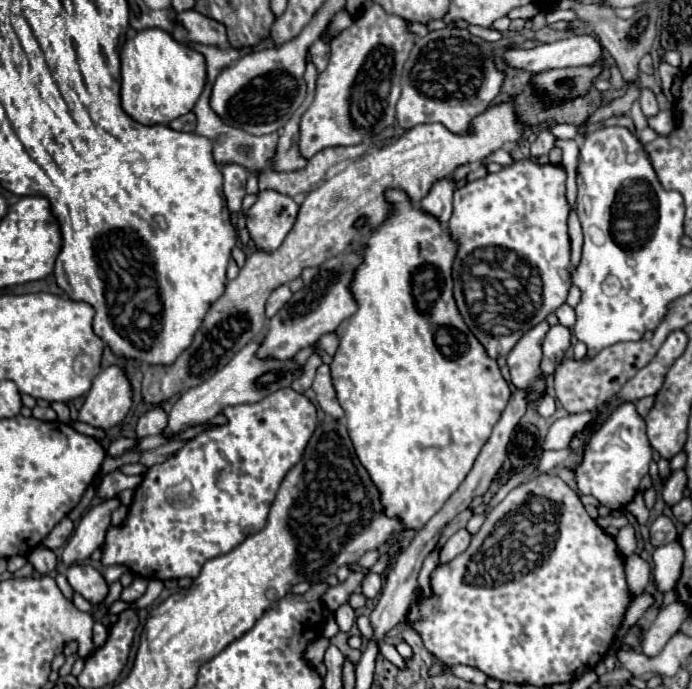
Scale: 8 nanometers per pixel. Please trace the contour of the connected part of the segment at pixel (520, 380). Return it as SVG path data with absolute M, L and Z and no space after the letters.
M542 321L538 323L534 329L530 329L528 333L522 335L522 339L516 343L516 347L508 353L506 361L508 361L508 369L512 375L512 383L518 389L532 389L532 393L528 395L530 401L538 399L546 385L544 379L538 377L538 367L540 367L540 359L542 359L542 339L548 331L548 323Z

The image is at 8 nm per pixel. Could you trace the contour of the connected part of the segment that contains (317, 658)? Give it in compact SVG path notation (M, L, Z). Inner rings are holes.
M326 637L318 639L316 643L312 643L312 645L308 647L308 651L306 651L306 659L308 659L308 663L312 663L312 665L318 665L318 663L322 661L322 657L324 657L326 645L330 645L330 641L328 641Z

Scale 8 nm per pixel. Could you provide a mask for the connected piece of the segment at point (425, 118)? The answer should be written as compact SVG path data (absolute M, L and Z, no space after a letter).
M442 29L442 31L432 31L426 37L416 39L412 53L404 65L402 71L402 97L396 105L396 119L398 125L406 131L412 129L420 123L430 123L438 121L446 125L452 133L470 133L470 121L478 117L478 113L484 113L494 97L500 91L504 75L496 71L494 61L492 61L492 45L480 37L470 35L466 29Z

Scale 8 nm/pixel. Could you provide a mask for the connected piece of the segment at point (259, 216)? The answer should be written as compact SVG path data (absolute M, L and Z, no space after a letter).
M260 191L258 201L248 209L246 227L256 247L276 251L294 227L296 215L298 205L290 197L278 191Z

